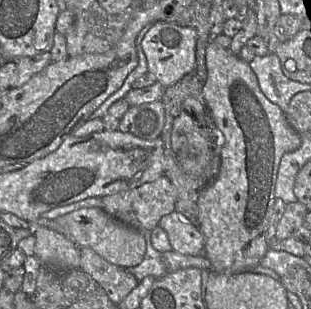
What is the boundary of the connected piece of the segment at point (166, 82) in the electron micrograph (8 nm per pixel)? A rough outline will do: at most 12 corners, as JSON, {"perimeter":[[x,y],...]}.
{"perimeter":[[152,24],[141,42],[164,88],[195,67],[196,31]]}

